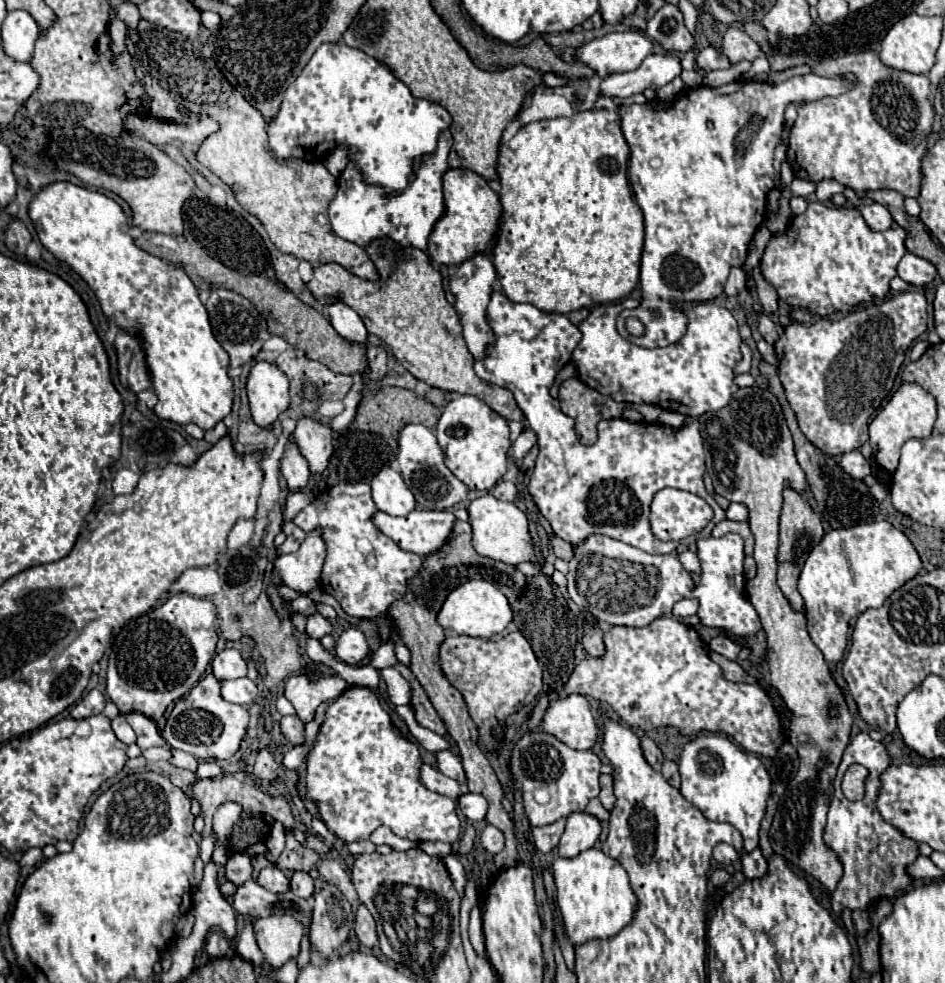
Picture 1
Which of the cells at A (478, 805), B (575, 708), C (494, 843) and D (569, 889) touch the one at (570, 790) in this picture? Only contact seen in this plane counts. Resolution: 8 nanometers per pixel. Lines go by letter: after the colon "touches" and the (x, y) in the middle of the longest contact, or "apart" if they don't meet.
A: apart
B: touches (561, 741)
C: apart
D: apart

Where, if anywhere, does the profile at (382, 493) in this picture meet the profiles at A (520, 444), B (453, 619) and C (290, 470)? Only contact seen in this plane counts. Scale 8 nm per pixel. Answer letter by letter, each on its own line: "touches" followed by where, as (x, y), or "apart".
A: apart
B: apart
C: apart

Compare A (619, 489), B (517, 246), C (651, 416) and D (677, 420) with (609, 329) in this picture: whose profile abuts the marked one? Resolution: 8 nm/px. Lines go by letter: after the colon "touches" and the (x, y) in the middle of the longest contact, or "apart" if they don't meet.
A: touches (577, 343)
B: touches (609, 303)
C: touches (649, 404)
D: touches (676, 412)

